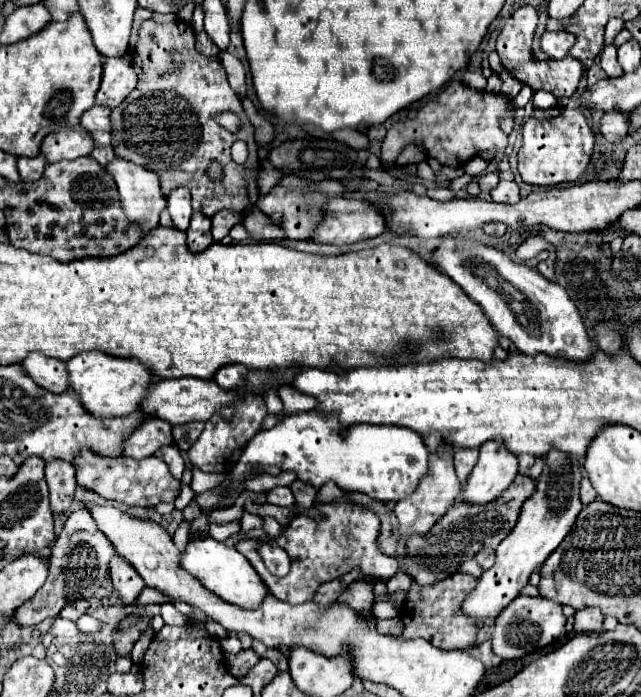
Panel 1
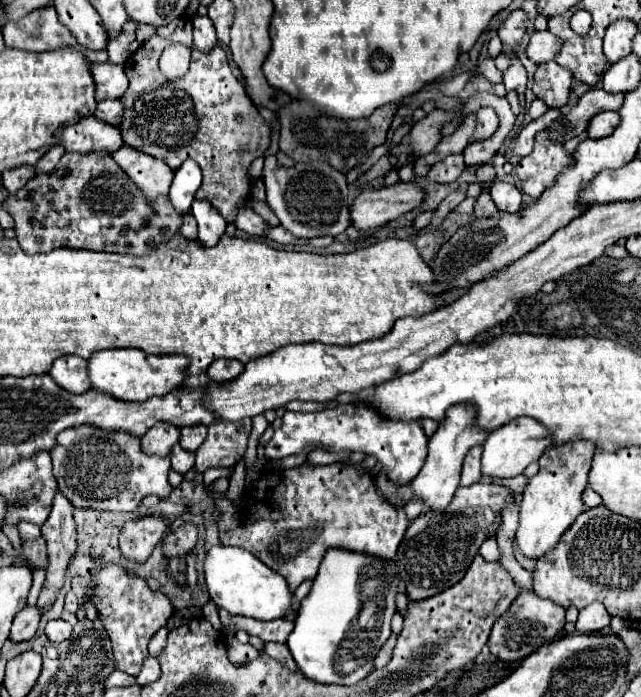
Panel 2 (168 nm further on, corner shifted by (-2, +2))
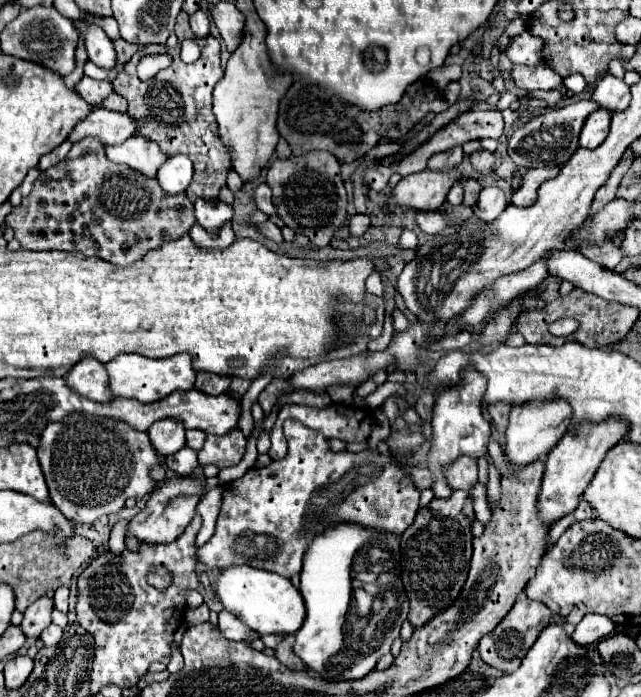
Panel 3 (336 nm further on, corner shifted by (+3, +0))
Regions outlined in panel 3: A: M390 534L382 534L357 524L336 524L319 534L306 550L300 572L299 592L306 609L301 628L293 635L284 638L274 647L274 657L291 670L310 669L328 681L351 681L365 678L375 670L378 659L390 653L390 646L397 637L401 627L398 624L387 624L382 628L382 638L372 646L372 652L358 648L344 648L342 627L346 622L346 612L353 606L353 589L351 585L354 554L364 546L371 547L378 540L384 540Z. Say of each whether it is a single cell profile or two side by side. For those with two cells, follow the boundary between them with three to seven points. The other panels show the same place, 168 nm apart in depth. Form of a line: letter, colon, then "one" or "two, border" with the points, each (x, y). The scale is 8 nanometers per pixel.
A: two, border (293, 635), (292, 651), (307, 668)

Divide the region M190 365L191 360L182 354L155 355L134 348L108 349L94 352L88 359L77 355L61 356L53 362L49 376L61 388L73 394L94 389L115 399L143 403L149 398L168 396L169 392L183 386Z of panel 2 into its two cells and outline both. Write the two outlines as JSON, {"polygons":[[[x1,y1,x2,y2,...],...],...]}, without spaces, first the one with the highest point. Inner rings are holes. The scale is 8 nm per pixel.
{"polygons":[[[134,348,101,350,88,358,93,389,130,403,143,403,149,398,168,396,169,392,183,386,190,365,191,360,182,354,155,355]],[[77,355,61,356,53,362,49,376,61,388,73,394,83,394,93,389,88,371,88,359]]]}

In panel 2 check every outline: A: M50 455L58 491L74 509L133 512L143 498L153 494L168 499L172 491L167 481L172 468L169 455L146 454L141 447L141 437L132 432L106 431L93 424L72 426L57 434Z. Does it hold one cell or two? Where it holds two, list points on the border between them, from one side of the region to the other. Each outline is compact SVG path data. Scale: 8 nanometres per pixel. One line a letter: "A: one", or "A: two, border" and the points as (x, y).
A: one

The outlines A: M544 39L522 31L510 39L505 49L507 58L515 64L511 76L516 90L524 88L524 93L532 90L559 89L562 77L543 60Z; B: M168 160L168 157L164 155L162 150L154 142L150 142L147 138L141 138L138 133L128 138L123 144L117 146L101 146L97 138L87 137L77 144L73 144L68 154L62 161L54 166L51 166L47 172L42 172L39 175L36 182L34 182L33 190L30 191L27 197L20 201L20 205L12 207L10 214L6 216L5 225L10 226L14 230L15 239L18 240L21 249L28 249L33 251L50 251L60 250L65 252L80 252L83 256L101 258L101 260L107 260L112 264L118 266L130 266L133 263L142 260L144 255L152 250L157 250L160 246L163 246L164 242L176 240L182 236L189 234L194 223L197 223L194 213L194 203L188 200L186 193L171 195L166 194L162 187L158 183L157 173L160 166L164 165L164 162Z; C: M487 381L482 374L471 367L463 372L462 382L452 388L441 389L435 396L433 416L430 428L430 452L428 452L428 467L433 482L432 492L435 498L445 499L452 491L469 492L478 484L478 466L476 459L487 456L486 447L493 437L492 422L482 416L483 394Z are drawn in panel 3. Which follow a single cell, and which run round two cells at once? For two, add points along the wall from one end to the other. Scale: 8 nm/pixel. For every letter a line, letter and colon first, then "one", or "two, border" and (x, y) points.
A: two, border (543, 63), (529, 64), (515, 65)
B: two, border (105, 147), (104, 153), (111, 161), (124, 163), (138, 170), (143, 175), (156, 179)
C: two, border (475, 459), (471, 455), (460, 455), (444, 470), (447, 484), (452, 490)

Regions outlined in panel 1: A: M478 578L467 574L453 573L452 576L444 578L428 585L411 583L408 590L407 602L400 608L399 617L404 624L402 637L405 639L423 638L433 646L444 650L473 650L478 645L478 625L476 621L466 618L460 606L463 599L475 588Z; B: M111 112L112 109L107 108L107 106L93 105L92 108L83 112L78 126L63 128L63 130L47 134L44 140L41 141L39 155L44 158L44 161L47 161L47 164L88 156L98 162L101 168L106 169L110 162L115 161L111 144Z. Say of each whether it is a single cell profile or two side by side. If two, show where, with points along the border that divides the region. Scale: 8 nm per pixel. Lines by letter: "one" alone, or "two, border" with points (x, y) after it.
A: one
B: two, border (79, 125), (90, 136), (93, 143), (88, 155)

